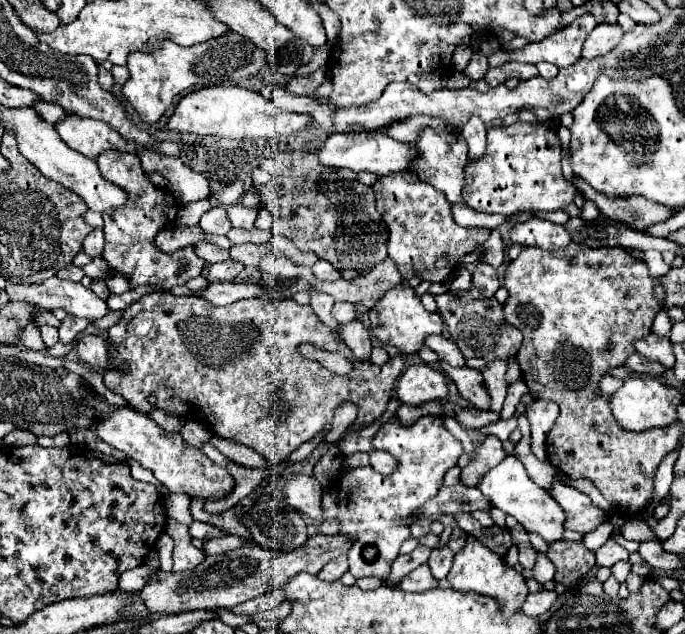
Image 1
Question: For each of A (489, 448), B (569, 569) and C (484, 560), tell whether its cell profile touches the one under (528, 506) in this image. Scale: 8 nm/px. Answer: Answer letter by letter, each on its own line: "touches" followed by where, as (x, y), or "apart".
A: touches (489, 469)
B: touches (554, 540)
C: apart

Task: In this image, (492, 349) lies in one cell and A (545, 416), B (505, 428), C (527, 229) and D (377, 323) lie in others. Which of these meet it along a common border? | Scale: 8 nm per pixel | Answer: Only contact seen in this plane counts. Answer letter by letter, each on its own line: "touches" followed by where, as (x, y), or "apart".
A: apart
B: apart
C: apart
D: touches (442, 319)

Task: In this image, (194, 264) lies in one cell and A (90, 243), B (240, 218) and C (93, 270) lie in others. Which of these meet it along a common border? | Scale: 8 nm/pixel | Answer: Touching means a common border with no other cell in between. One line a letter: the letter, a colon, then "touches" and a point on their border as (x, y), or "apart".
A: touches (104, 241)
B: apart
C: touches (107, 263)

